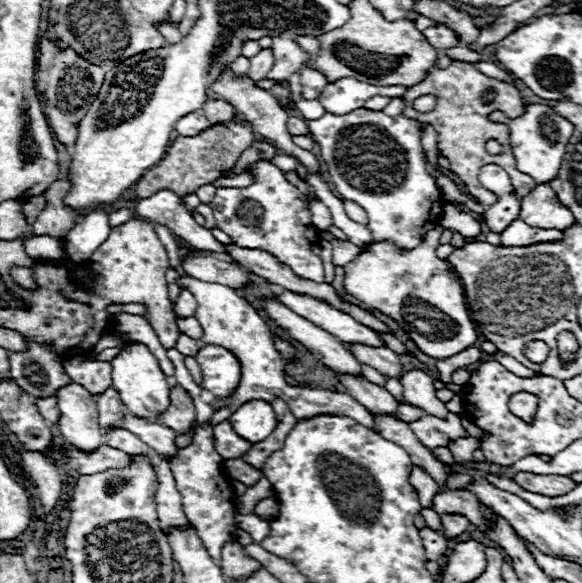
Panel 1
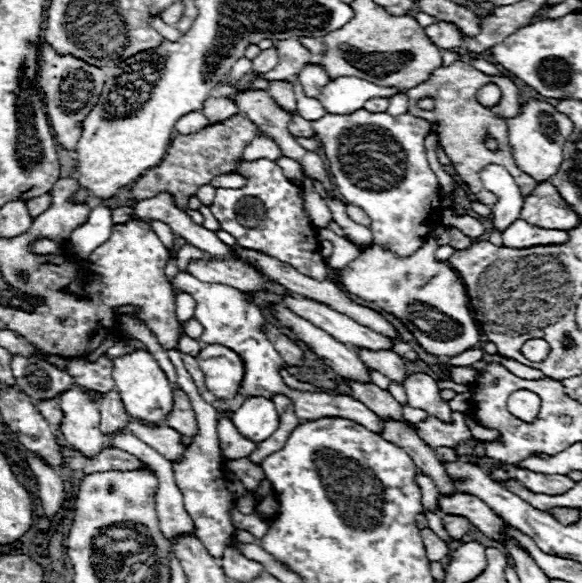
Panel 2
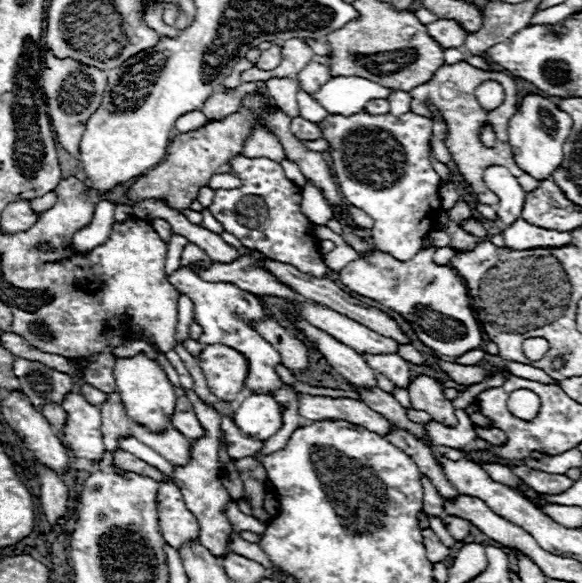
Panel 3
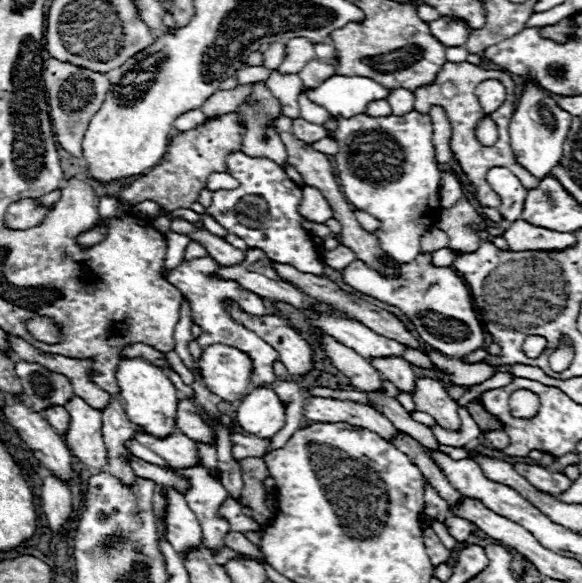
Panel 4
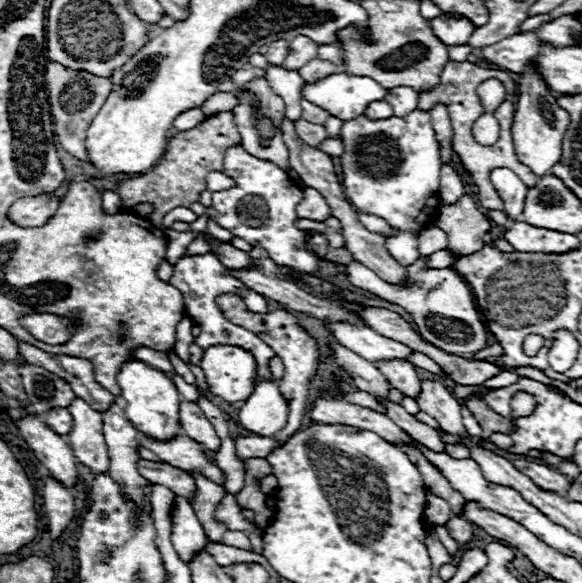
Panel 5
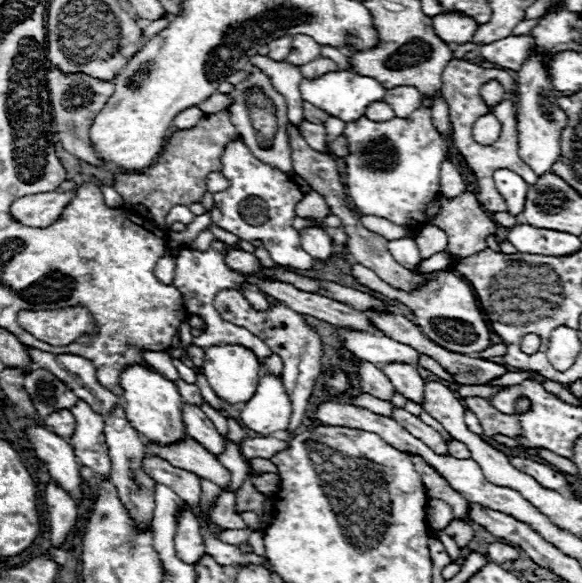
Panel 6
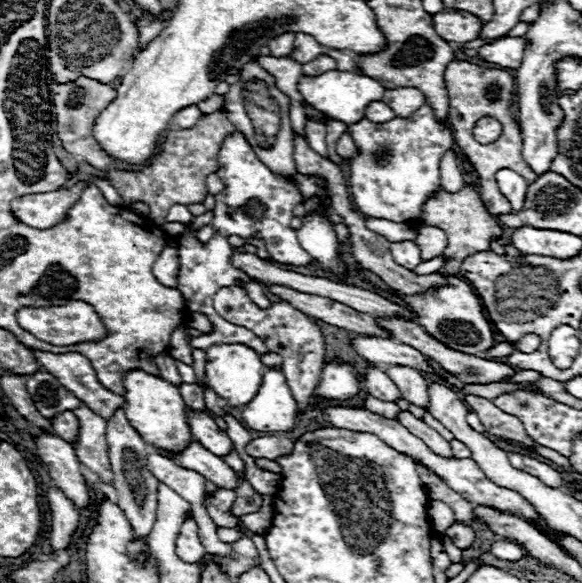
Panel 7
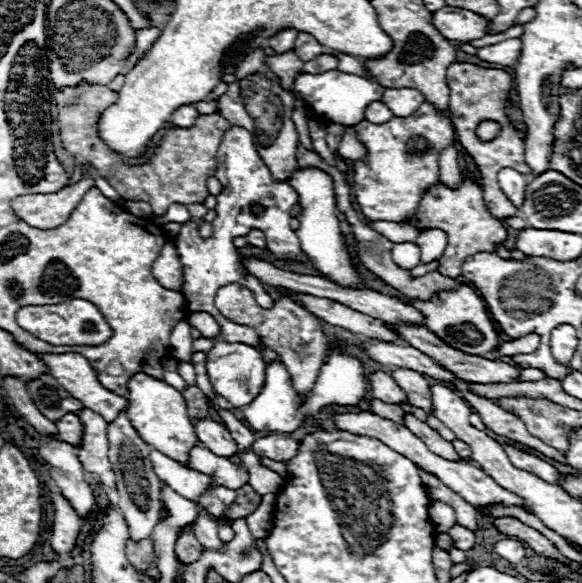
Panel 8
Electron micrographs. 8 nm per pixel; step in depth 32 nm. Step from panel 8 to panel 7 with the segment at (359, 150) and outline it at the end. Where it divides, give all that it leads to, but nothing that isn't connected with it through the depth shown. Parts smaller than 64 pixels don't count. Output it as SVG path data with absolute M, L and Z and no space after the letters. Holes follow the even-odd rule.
M344 132L340 136L340 140L336 142L336 152L342 158L350 158L350 156L356 156L358 154L358 148L356 148L356 144L354 144L354 140L352 140L352 136L348 132Z

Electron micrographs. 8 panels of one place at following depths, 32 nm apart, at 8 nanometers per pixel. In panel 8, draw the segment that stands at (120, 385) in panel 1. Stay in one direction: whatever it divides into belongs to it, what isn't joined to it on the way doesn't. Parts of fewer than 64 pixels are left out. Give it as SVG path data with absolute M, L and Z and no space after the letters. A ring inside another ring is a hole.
M138 372L130 378L128 390L130 390L130 396L128 396L130 406L128 406L126 414L128 414L130 422L134 424L134 428L138 430L138 434L142 436L142 440L146 440L146 444L150 444L152 448L170 456L172 460L178 460L178 464L186 466L188 458L190 458L190 450L194 448L194 444L200 444L200 440L198 440L192 420L188 416L184 396L176 388L168 386L164 380L156 380L142 372Z

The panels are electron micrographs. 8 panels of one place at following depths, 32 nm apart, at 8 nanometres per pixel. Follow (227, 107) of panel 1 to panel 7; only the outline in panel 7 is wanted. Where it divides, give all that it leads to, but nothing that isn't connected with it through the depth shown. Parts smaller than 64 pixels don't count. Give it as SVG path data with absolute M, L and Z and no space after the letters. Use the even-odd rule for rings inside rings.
M212 96L212 98L204 100L202 104L196 104L196 106L198 106L198 110L202 114L214 114L214 112L218 112L222 108L222 102L224 102L224 96Z

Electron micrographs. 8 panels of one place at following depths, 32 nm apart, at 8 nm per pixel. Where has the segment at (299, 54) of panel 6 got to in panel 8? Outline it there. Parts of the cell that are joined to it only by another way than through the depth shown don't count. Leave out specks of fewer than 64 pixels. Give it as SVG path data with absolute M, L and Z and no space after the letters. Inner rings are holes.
M300 32L298 34L298 40L294 42L294 50L296 50L296 54L298 54L298 58L300 60L312 60L314 56L318 56L318 54L322 54L322 52L328 52L328 48L326 46L322 46L312 34L308 34L308 32Z

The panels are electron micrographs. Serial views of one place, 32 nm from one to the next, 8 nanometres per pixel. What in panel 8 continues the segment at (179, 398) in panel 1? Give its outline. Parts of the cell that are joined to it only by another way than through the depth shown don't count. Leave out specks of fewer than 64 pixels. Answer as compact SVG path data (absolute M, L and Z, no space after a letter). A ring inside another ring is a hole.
M204 418L204 420L194 420L194 430L196 430L196 436L202 440L202 444L218 454L218 456L234 456L234 454L240 454L238 450L238 444L236 440L232 438L232 434L228 432L226 426L210 420L210 418Z

